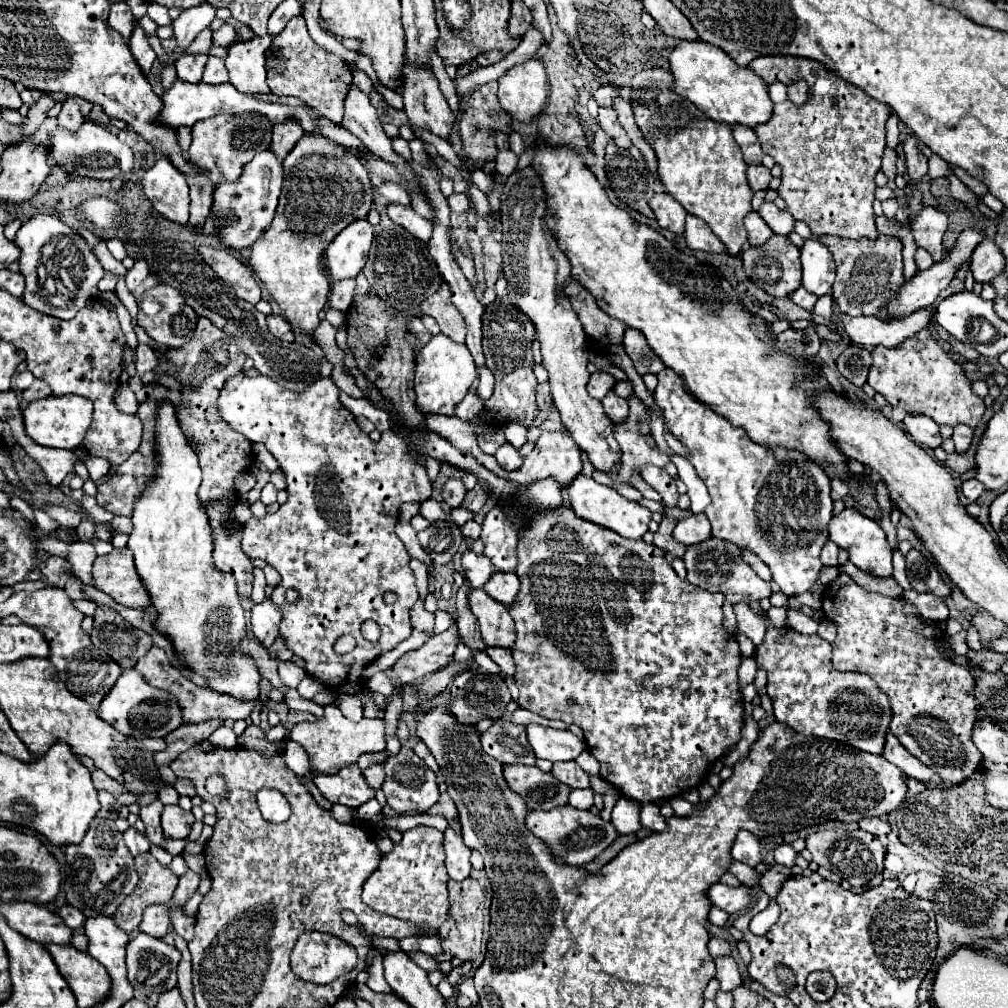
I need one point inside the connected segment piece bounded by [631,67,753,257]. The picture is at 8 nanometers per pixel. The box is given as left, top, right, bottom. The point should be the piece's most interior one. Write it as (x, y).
(698, 162)

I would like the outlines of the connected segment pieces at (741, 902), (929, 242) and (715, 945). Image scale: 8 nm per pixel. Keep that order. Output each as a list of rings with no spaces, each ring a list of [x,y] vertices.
[[[715,883],[715,885],[711,885],[707,889],[707,899],[715,907],[719,907],[719,909],[723,909],[727,913],[737,913],[737,911],[741,911],[741,909],[745,909],[749,905],[751,895],[749,895],[749,887],[745,887],[745,885],[735,889],[735,887]]]
[[[923,205],[923,211],[915,219],[911,219],[911,233],[915,237],[917,247],[923,247],[931,253],[935,261],[943,259],[943,233],[947,231],[949,215],[933,205]]]
[[[713,937],[709,941],[709,953],[711,953],[711,957],[719,957],[719,955],[729,955],[731,949],[729,949],[729,943],[727,941]]]

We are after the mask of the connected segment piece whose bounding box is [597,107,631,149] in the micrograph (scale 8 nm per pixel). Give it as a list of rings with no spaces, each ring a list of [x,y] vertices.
[[[601,107],[597,121],[599,121],[601,129],[615,141],[617,147],[621,147],[621,149],[629,149],[629,147],[631,147],[631,141],[629,141],[627,133],[623,131],[623,127],[619,125],[617,115],[615,115],[613,109],[603,109],[603,107]]]

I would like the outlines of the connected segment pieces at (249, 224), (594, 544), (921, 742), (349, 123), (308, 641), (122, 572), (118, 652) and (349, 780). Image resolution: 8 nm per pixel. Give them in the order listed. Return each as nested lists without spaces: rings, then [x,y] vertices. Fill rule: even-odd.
[[[265,149],[253,157],[247,165],[243,165],[243,175],[239,175],[237,183],[219,183],[215,187],[215,201],[211,205],[211,215],[203,227],[189,227],[193,235],[205,235],[221,243],[227,251],[243,251],[249,249],[251,243],[261,239],[263,231],[267,231],[277,199],[283,185],[283,163],[279,157]]]
[[[561,507],[545,515],[531,517],[529,527],[521,533],[517,557],[517,577],[521,581],[521,589],[517,599],[509,605],[509,613],[515,621],[517,633],[511,653],[517,663],[515,683],[519,687],[519,705],[541,717],[561,719],[565,723],[579,725],[585,731],[585,743],[589,743],[591,747],[589,751],[601,765],[601,777],[615,785],[629,799],[635,799],[639,803],[667,801],[703,785],[713,763],[719,761],[725,751],[733,749],[739,743],[743,729],[743,699],[739,695],[737,677],[741,653],[733,633],[723,631],[723,593],[711,593],[687,581],[681,581],[671,563],[665,559],[663,549],[645,543],[643,539],[623,539],[621,535],[615,535],[615,531],[605,531],[595,523],[587,523],[585,519],[579,519],[575,511],[571,511],[571,507]]]
[[[841,573],[823,593],[823,613],[837,627],[833,647],[833,667],[843,673],[865,673],[875,679],[875,685],[891,699],[891,733],[899,743],[917,757],[923,765],[933,769],[947,785],[959,785],[971,777],[983,757],[971,741],[977,723],[977,699],[973,675],[953,661],[953,649],[947,631],[937,621],[927,621],[919,615],[917,607],[897,597],[885,597],[881,593],[869,593],[861,589],[847,573]]]
[[[351,83],[345,99],[345,115],[341,121],[341,127],[349,129],[357,139],[363,141],[363,145],[379,155],[385,161],[391,161],[403,171],[407,179],[411,179],[411,171],[407,171],[407,165],[403,159],[393,151],[391,139],[385,135],[381,121],[377,117],[377,109],[371,105],[367,93],[363,93],[355,83]]]
[[[241,371],[227,379],[217,399],[221,417],[251,443],[263,443],[285,473],[289,499],[277,513],[261,519],[251,517],[243,523],[241,549],[251,559],[259,557],[281,573],[283,579],[271,593],[271,599],[283,611],[279,631],[285,637],[287,647],[297,657],[305,659],[305,669],[315,679],[323,681],[335,695],[359,693],[363,687],[359,683],[363,667],[411,635],[409,611],[419,599],[419,593],[415,587],[415,575],[409,567],[411,557],[393,529],[403,503],[421,503],[431,497],[431,481],[427,471],[411,459],[405,441],[391,429],[385,431],[377,443],[371,441],[369,435],[355,423],[353,413],[343,407],[339,393],[341,389],[331,381],[331,377],[315,381],[303,393],[293,393],[277,385],[273,379],[263,375],[249,377]],[[289,587],[299,591],[299,601],[295,605],[285,601],[285,591]],[[385,591],[397,593],[395,605],[383,603]],[[367,619],[373,619],[381,629],[377,643],[369,643],[361,637],[361,625]],[[347,633],[357,639],[357,647],[351,653],[337,655],[333,651],[333,643]]]
[[[127,547],[113,549],[109,555],[97,557],[93,565],[93,585],[109,593],[117,603],[127,607],[149,607],[151,599],[139,579],[133,555]]]
[[[97,605],[95,627],[91,631],[91,641],[95,649],[105,651],[123,669],[135,667],[135,663],[149,651],[151,637],[141,629],[127,623],[115,609],[107,605]]]
[[[357,763],[341,767],[335,775],[315,775],[313,783],[331,803],[343,803],[351,809],[375,797],[375,789],[367,783]]]

